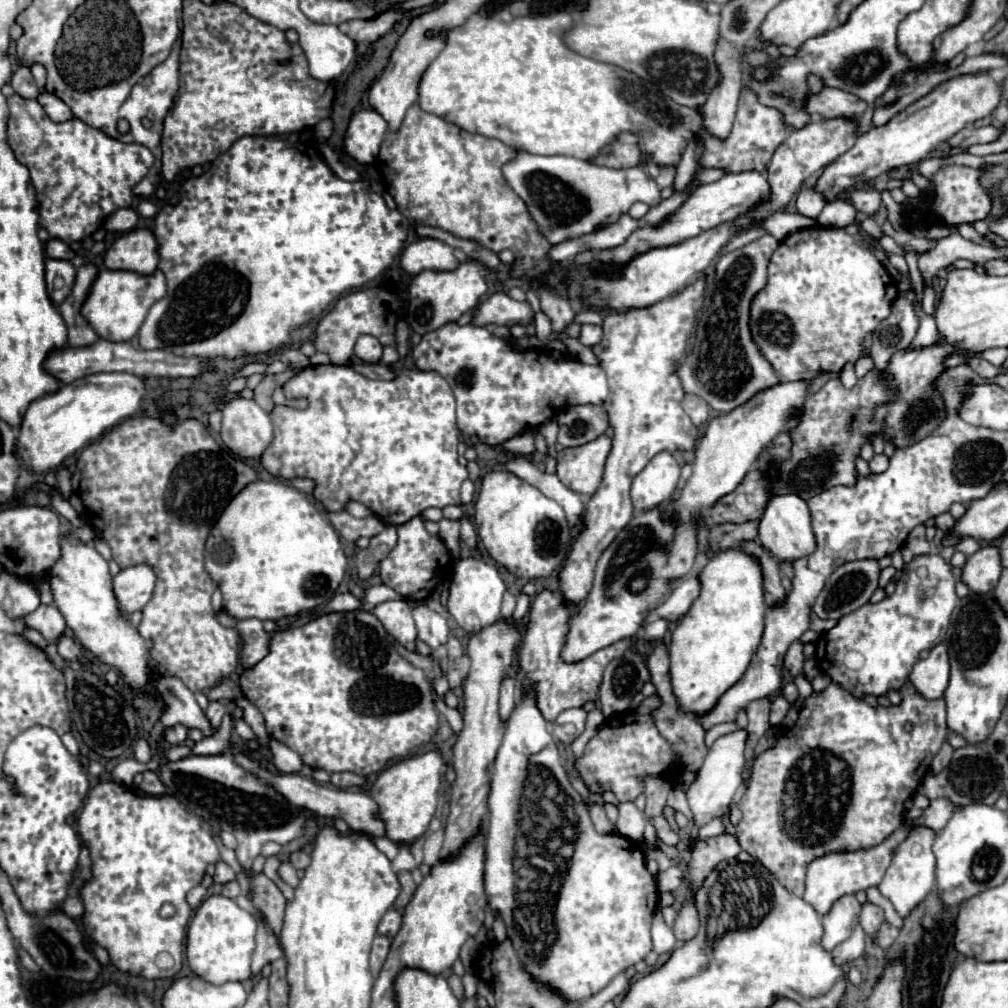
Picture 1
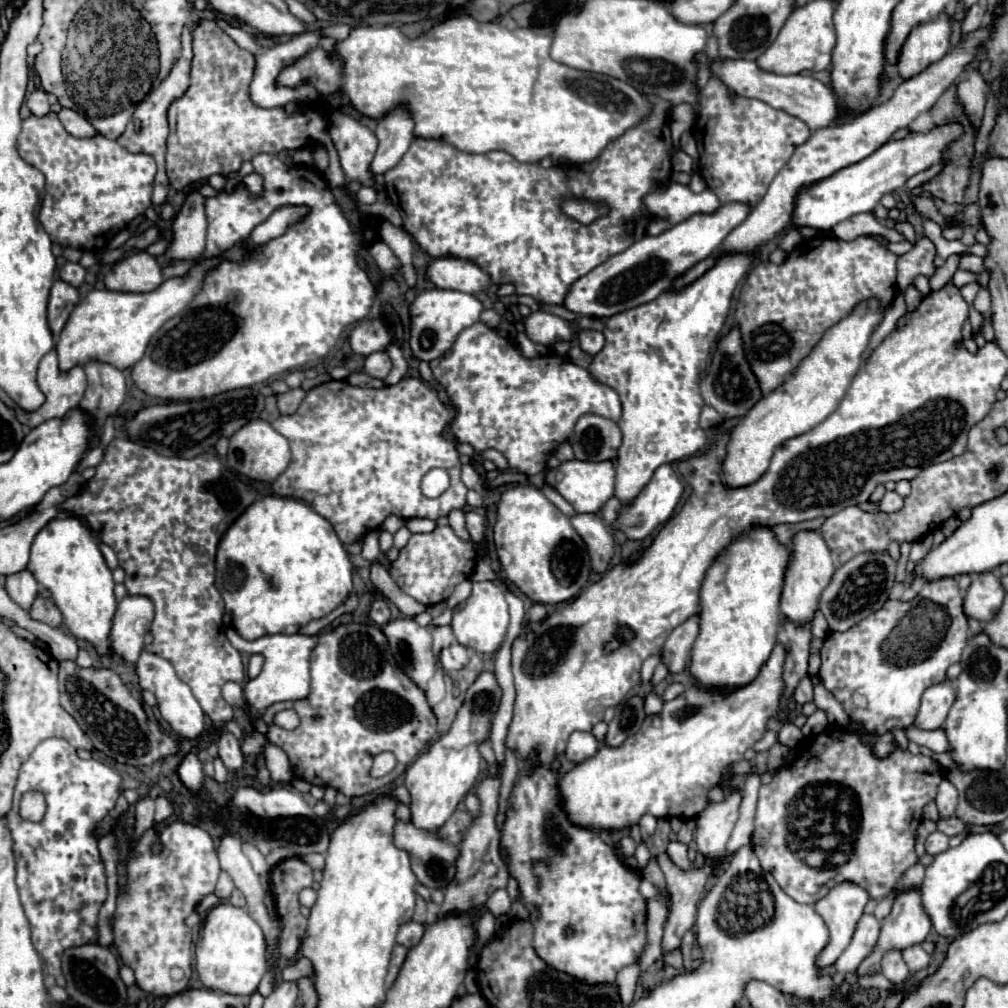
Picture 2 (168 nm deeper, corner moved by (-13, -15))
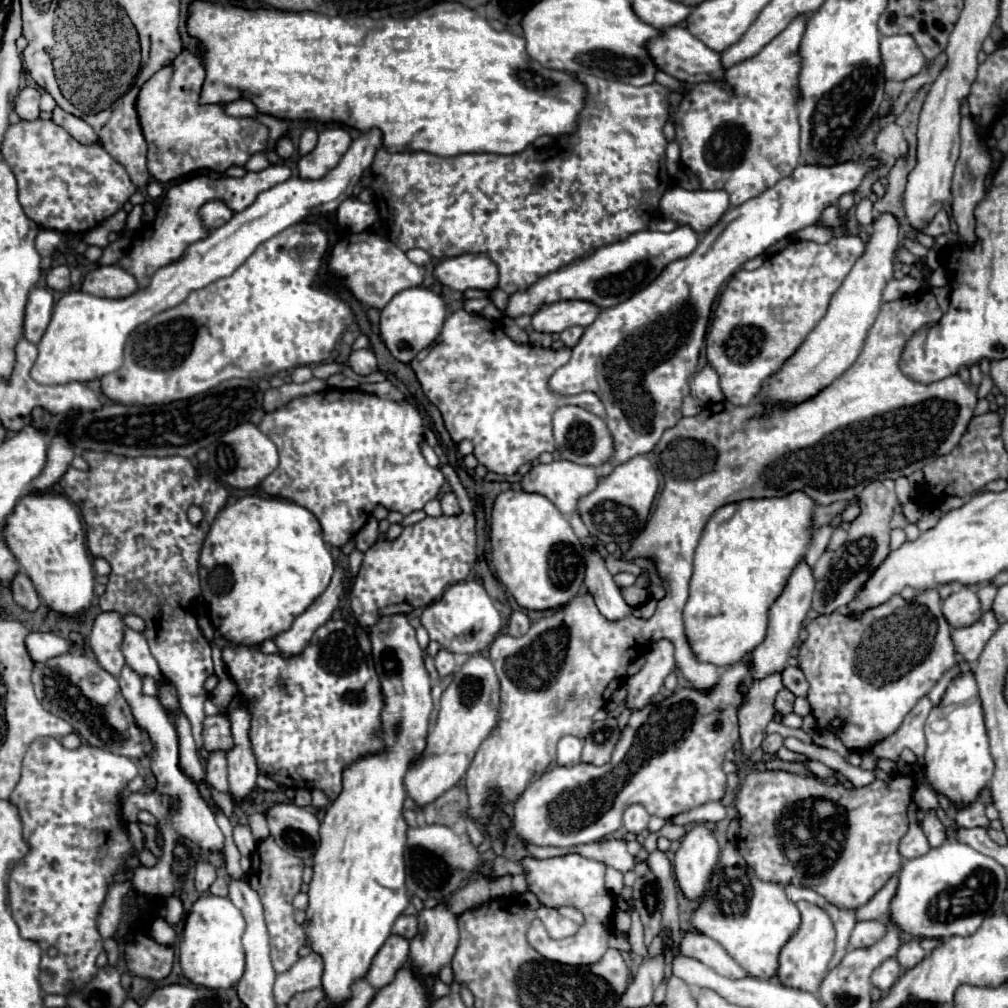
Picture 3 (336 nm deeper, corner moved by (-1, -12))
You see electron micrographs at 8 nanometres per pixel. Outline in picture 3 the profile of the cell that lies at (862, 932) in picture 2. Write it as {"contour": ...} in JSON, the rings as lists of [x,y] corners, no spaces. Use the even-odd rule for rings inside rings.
{"contour":[[[868,920],[868,922],[858,922],[852,930],[850,936],[850,946],[852,948],[868,948],[876,944],[882,936],[886,934],[886,924],[884,920]]]}

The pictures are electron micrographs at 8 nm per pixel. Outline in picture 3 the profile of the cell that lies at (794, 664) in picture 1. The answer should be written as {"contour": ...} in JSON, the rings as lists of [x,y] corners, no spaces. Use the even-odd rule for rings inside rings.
{"contour":[[[782,688],[778,694],[776,694],[776,700],[774,700],[774,708],[778,714],[790,714],[792,712],[792,704],[794,704],[794,694],[786,688]]]}

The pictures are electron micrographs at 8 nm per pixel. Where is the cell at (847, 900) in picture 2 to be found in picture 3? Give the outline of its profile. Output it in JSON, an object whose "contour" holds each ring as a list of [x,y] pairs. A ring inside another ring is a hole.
{"contour":[[[806,900],[796,902],[796,908],[800,910],[802,920],[800,920],[798,930],[790,936],[790,940],[780,950],[776,976],[782,986],[816,994],[824,976],[828,974],[828,962],[832,960],[832,954],[834,954],[834,926],[822,908]]]}

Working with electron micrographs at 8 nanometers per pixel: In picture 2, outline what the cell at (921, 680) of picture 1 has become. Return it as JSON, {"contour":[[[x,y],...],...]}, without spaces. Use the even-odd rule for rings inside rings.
{"contour":[[[950,679],[930,685],[922,695],[920,711],[916,717],[916,727],[940,729],[948,717],[950,707],[954,705],[954,699],[956,699],[956,689]]]}

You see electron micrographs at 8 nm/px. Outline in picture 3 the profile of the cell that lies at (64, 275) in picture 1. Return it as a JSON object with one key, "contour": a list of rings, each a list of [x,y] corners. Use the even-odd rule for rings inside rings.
{"contour":[[[34,288],[28,294],[26,314],[24,314],[24,338],[32,344],[38,344],[52,316],[52,294],[48,288]]]}

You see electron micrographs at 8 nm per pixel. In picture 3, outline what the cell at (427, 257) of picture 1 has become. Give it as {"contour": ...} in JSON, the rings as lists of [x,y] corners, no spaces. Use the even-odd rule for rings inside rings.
{"contour":[[[464,254],[440,262],[436,278],[452,290],[494,290],[498,286],[498,266],[486,254]]]}

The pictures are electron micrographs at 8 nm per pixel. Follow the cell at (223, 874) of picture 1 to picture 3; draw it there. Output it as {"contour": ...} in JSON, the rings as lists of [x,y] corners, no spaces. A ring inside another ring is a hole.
{"contour":[[[200,862],[196,866],[196,878],[194,878],[196,890],[202,894],[208,892],[208,888],[214,880],[216,880],[216,868],[212,868],[212,864],[208,864],[208,862]]]}

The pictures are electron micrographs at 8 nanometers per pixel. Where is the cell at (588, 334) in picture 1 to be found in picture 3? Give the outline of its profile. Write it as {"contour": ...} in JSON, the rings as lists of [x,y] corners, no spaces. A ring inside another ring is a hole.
{"contour":[[[566,328],[564,332],[560,332],[560,340],[566,344],[566,346],[576,346],[576,342],[580,340],[584,328]]]}

